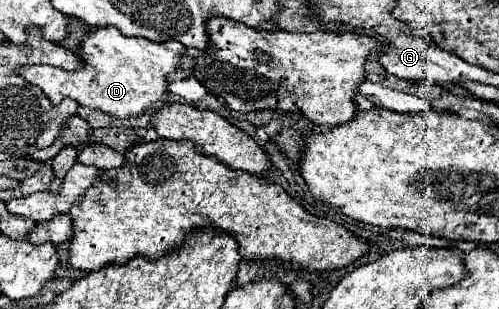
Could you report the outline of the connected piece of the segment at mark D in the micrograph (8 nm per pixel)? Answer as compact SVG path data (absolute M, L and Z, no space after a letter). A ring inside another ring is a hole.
M112 27L88 31L82 37L80 59L84 67L78 71L64 71L52 65L20 67L18 73L32 85L38 85L46 97L58 105L64 99L74 99L84 107L100 109L116 119L140 117L154 111L162 97L168 93L168 75L180 69L180 59L186 47L174 39L154 43L140 37L124 37Z

